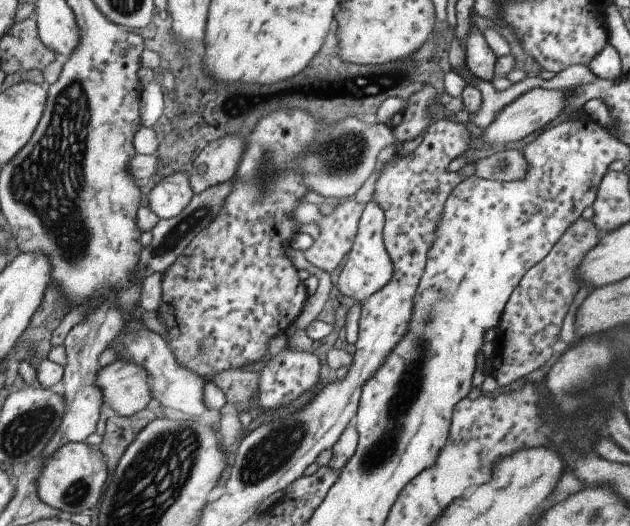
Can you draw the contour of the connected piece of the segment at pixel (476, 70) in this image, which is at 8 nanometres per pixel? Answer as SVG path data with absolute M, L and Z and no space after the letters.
M471 19L471 23L474 27L473 33L469 35L469 38L466 41L466 45L464 48L464 62L466 65L466 69L477 79L481 79L481 81L491 81L496 78L496 72L493 67L493 63L495 60L495 56L493 52L489 48L489 44L492 42L488 39L487 36L483 36L479 33L476 26L473 24Z

